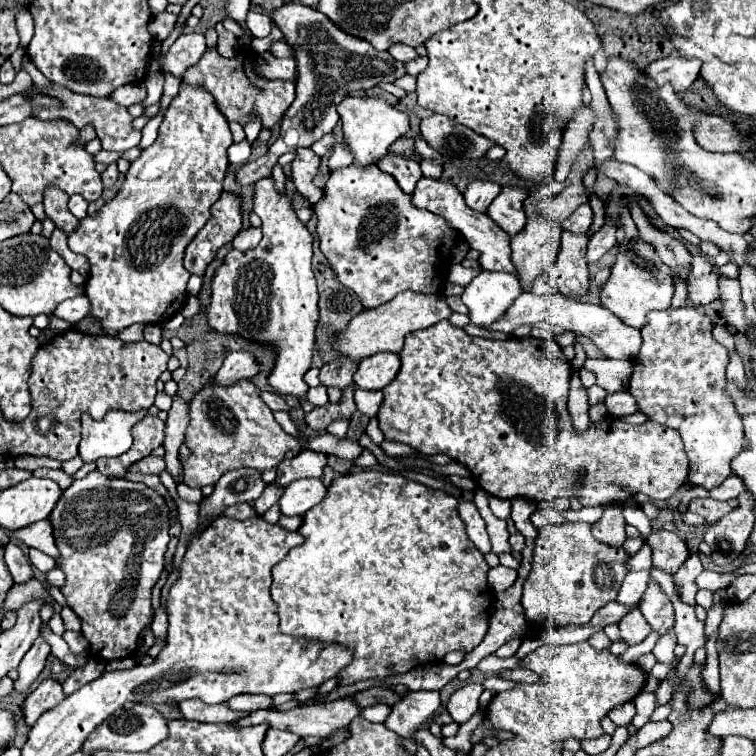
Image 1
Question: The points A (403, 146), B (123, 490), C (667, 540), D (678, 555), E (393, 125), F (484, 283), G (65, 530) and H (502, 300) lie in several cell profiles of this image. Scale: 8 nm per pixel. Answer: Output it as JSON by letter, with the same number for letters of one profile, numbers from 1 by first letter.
{"A":1,"B":2,"C":3,"D":3,"E":4,"F":5,"G":2,"H":5}

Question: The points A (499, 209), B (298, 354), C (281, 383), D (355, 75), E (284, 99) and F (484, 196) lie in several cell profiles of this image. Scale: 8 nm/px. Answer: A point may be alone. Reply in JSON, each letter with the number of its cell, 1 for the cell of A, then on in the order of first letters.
{"A":1,"B":2,"C":2,"D":3,"E":4,"F":5}

